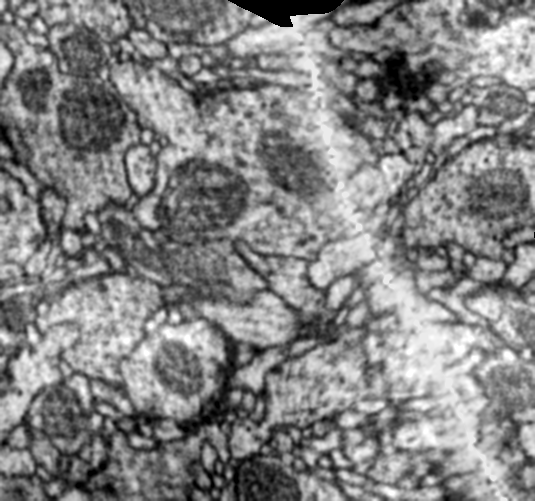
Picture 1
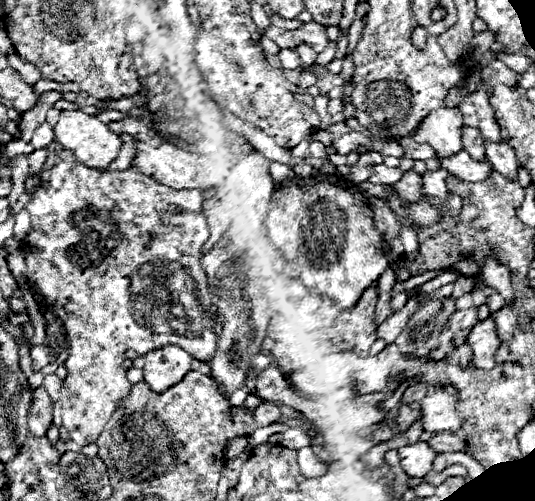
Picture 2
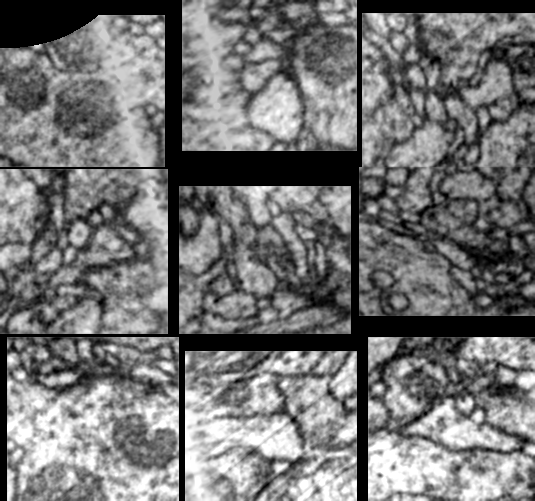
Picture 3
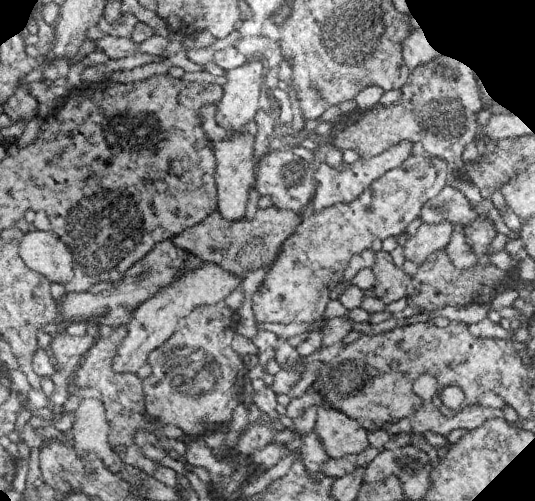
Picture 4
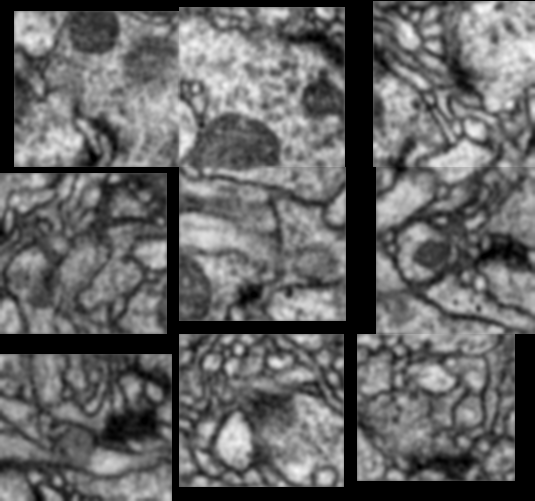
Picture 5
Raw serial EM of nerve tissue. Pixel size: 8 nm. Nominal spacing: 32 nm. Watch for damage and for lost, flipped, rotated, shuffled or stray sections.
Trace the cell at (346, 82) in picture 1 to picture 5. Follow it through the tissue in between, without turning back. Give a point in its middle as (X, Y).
(405, 35)

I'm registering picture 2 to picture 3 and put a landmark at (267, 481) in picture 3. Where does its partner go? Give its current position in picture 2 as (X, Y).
(290, 174)

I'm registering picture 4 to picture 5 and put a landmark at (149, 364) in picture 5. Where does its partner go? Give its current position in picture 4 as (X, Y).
(195, 427)

